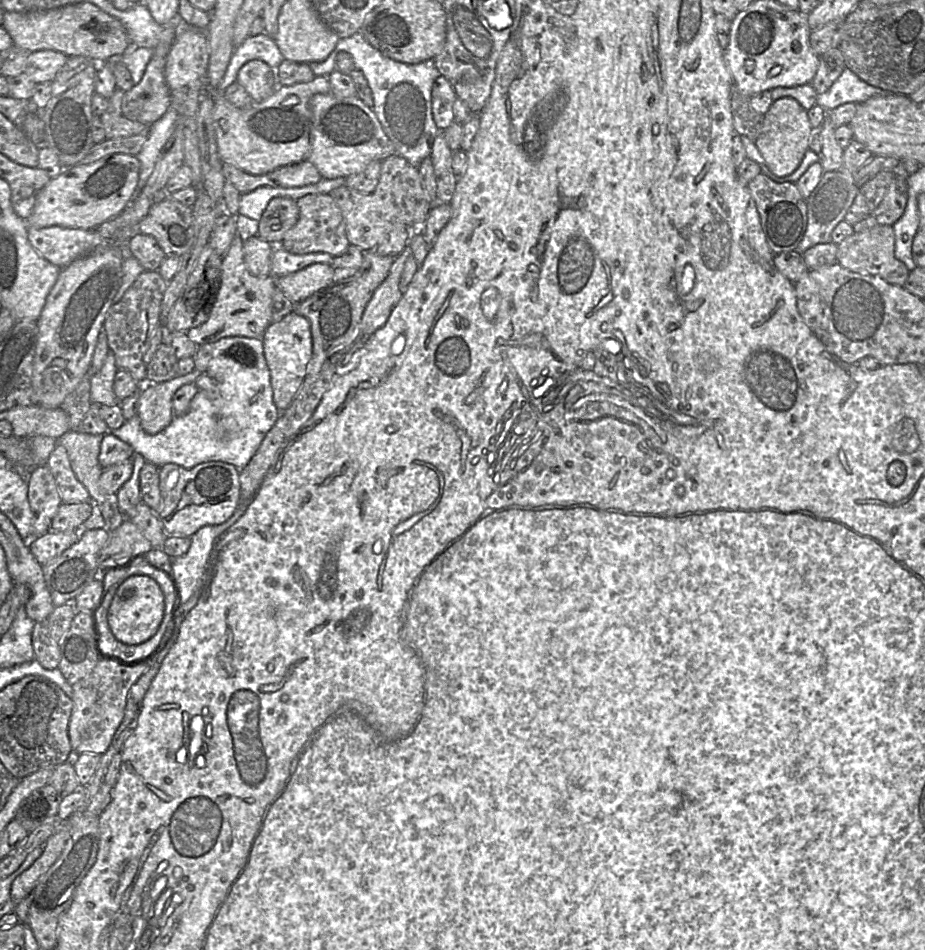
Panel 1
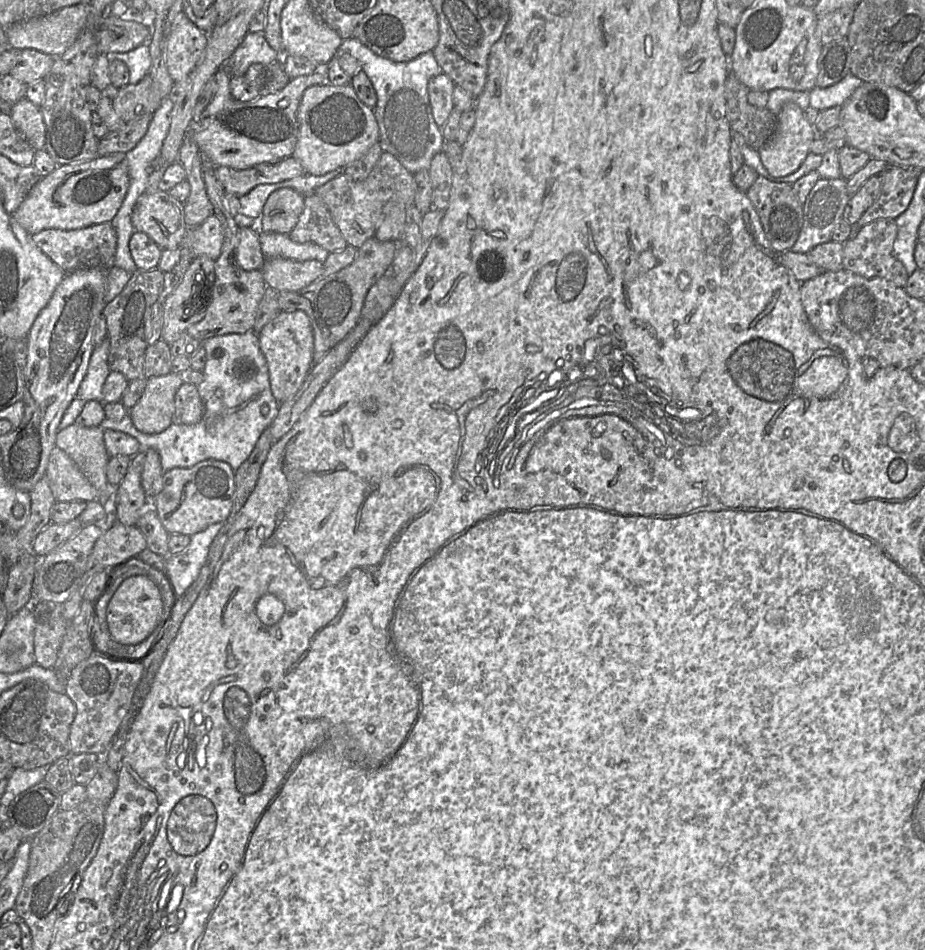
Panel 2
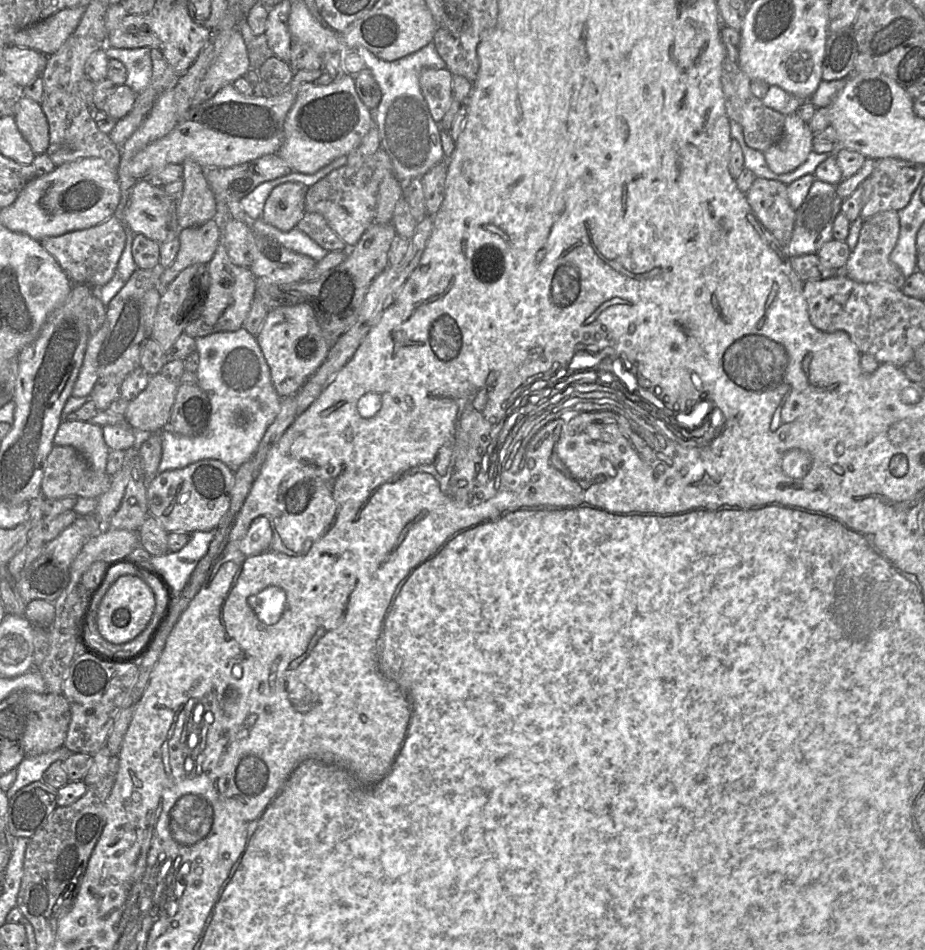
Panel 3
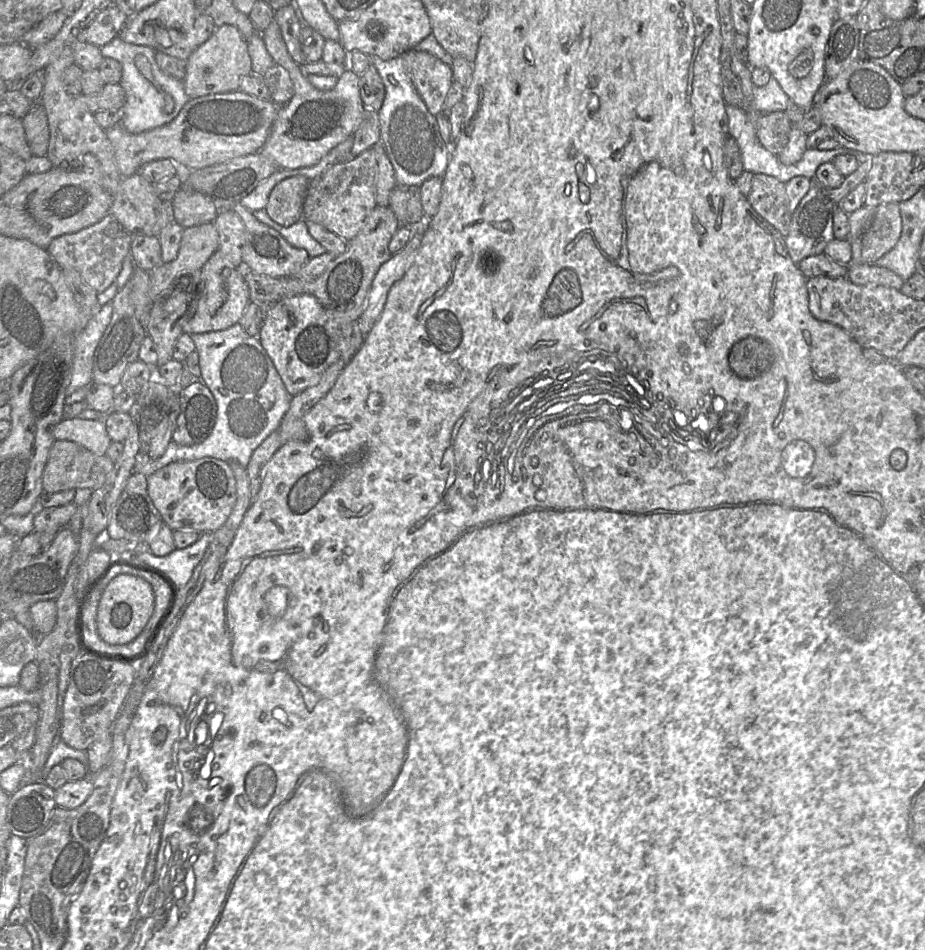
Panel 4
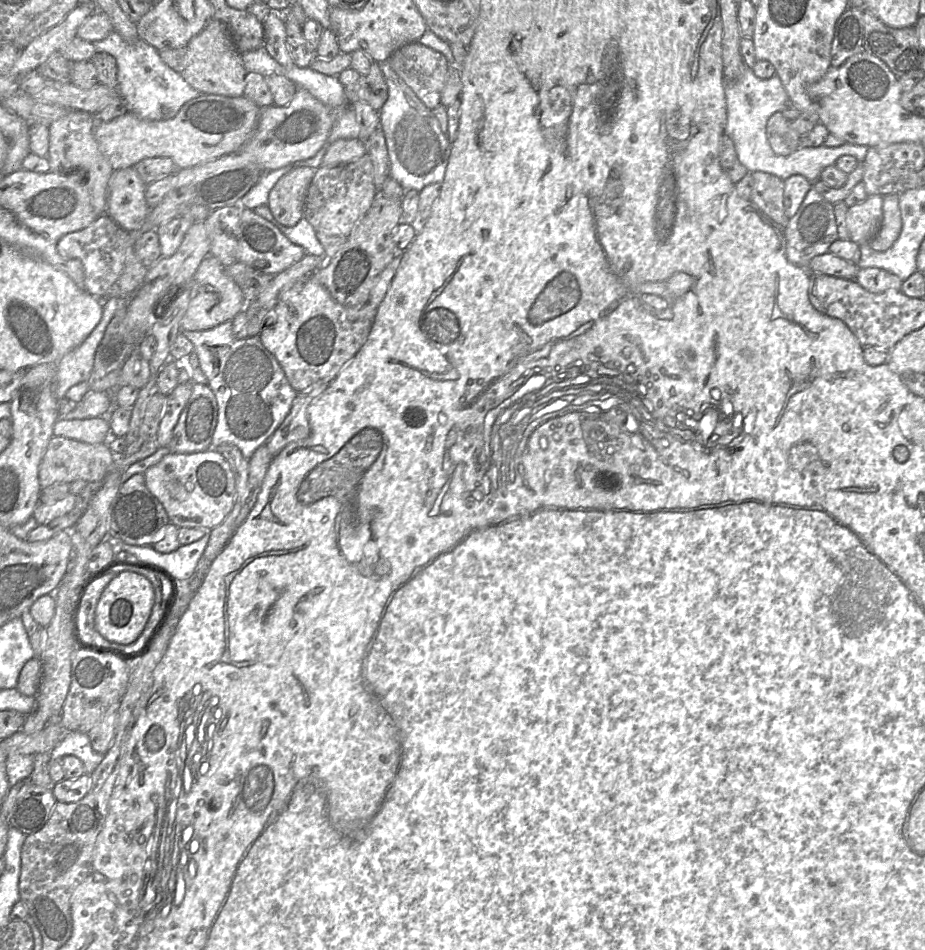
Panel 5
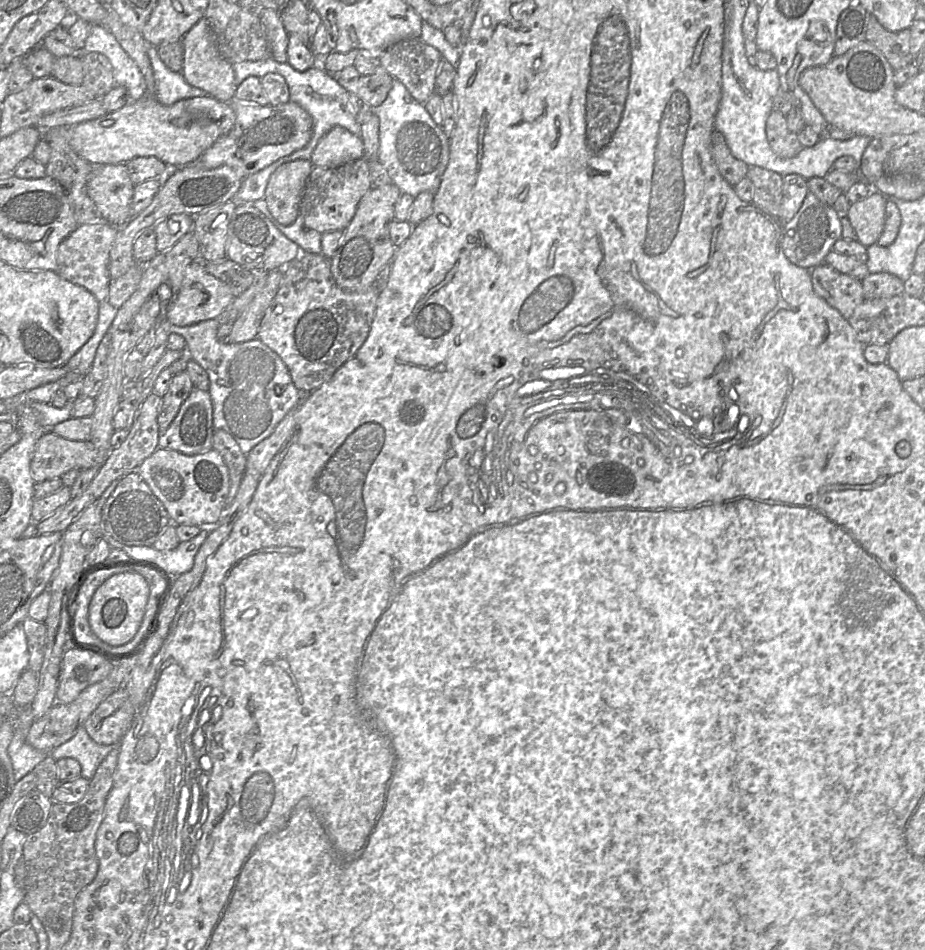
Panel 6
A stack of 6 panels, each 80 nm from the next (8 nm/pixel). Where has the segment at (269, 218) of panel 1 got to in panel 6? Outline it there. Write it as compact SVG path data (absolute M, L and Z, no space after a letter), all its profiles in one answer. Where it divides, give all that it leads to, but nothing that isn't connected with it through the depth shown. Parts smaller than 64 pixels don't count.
M295 160L281 165L270 176L264 199L269 211L280 224L289 226L300 214L300 203L313 167L310 160Z

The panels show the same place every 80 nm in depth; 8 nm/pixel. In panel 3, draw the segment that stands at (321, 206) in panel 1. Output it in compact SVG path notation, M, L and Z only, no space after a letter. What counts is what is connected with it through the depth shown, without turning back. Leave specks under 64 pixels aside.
M305 212L296 227L328 252L349 249L324 217L318 213Z

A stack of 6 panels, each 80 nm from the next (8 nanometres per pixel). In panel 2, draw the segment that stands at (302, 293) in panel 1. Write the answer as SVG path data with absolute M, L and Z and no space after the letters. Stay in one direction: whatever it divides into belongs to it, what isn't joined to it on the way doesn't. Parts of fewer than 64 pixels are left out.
M276 257L265 259L260 271L268 287L277 291L298 291L321 277L323 263Z

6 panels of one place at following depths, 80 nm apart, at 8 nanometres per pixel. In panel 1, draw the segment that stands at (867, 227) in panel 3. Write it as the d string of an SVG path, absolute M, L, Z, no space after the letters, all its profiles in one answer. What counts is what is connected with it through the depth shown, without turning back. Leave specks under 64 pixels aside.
M877 225L862 232L853 232L837 249L837 263L842 267L861 274L879 276L890 284L904 286L909 270L895 257L895 233L891 225Z

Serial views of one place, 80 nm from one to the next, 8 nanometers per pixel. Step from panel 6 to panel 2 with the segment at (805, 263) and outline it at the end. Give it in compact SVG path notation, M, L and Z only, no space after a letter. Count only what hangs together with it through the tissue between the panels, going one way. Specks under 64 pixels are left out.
M820 178L803 204L803 224L790 251L808 253L815 246L832 240L833 230L843 218L850 197L847 179Z

